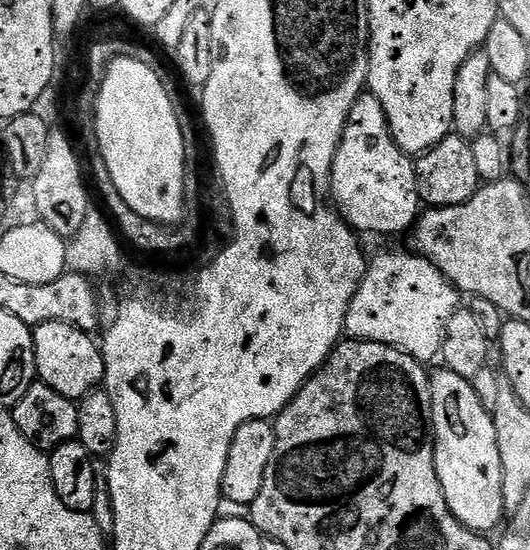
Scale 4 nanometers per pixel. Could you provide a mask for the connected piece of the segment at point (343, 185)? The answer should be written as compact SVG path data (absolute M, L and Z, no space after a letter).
M363 92L346 121L342 139L336 152L336 160L330 169L329 197L342 216L343 222L355 232L366 234L400 234L409 231L420 214L418 189L416 188L415 159L396 144L380 100L369 92Z

